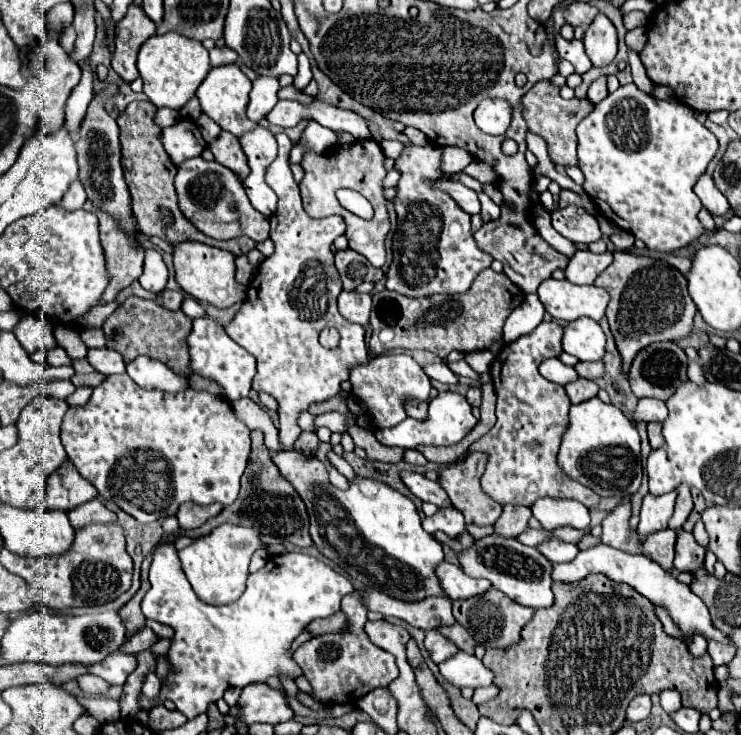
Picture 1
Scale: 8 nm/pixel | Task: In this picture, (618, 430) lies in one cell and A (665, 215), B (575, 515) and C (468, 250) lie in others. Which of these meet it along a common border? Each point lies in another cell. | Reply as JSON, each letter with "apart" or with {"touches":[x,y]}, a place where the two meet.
{"A":"apart","B":"apart","C":"apart"}

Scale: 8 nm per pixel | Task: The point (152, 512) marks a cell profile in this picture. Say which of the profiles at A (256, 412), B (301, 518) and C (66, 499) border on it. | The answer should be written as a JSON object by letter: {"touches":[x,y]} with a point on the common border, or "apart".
{"A":{"touches":[238,418]},"B":{"touches":[249,449]},"C":{"touches":[84,479]}}

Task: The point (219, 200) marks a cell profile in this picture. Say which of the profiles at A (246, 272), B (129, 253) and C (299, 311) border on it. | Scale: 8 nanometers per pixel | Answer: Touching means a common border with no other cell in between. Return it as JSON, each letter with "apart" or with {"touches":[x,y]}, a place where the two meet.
{"A":"apart","B":"apart","C":{"touches":[269,227]}}

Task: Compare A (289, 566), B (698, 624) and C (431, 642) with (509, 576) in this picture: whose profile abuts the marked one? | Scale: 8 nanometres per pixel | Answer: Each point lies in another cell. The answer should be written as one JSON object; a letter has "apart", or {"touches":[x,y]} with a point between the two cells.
{"A":"apart","B":{"touches":[552,573]},"C":"apart"}

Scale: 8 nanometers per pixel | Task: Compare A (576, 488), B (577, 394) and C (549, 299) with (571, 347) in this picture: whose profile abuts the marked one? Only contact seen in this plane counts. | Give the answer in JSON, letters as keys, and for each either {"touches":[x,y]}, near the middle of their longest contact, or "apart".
{"A":{"touches":[561,339]},"B":"apart","C":{"touches":[583,316]}}

